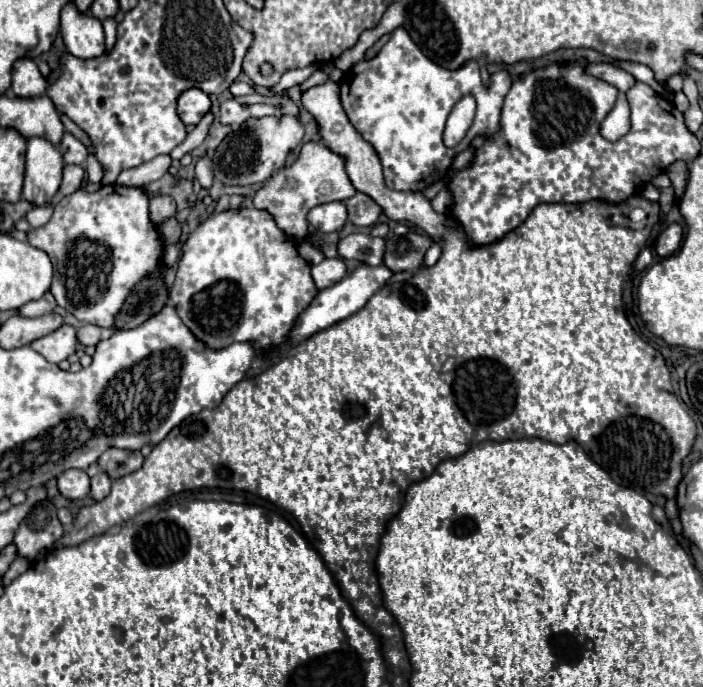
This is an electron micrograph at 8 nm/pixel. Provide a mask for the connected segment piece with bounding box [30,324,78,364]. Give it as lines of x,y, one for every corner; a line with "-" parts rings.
62,324
58,330
54,330
52,334
36,340
30,344
38,354
42,354
48,362
62,362
66,360
70,354
76,352
78,340
76,340
76,328
72,324

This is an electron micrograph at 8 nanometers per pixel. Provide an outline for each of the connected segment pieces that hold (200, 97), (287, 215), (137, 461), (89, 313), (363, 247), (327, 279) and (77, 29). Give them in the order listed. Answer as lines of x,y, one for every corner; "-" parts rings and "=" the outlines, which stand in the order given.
190,88
178,98
178,116
184,124
198,124
204,114
210,112
210,98
198,88
=
306,142
298,154
298,158
290,164
280,168
280,172
272,174
266,184
254,194
254,206
256,208
264,208
268,210
278,226
296,242
302,242
310,232
306,230
306,214
310,208
318,206
318,204
326,204
326,202
334,202
334,200
346,200
350,196
354,196
356,188
352,186
346,170
344,170
344,158
340,158
338,154
334,154
330,148
326,148
324,144
314,144
314,142
=
108,448
98,464
104,472
108,472
112,478
120,478
120,476
126,476
134,470
138,470
144,462
144,456
140,454
140,450
136,452
128,452
128,450
120,450
120,448
=
110,184
102,186
96,192
86,192
86,188
78,188
74,194
64,196
52,212
52,218
40,226
28,230
28,242
40,250
44,250
54,264
54,280
52,280
52,296
58,306
66,308
78,320
96,324
96,326
112,326
114,314
122,308
126,294
148,276
162,258
162,240
156,226
150,222
148,212
150,192
146,186
120,186
=
350,234
340,240
338,254
342,258
360,260
368,266
380,266
384,262
384,240
370,234
=
339,257
324,258
320,264
312,266
312,278
314,278
318,290
340,282
344,276
346,276
346,264
=
66,4
62,10
60,32
66,50
78,58
96,58
106,50
102,22
90,12
80,12
76,4

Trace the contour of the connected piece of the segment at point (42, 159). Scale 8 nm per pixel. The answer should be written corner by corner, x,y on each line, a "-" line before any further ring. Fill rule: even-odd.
40,136
28,138
22,198
36,206
44,206
46,202
50,202
62,182
62,168
64,158
58,146

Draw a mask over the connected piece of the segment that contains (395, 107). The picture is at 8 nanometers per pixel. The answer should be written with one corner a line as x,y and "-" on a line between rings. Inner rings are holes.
398,28
372,60
358,62
342,76
340,92
350,124
376,148
382,158
386,186
402,192
422,192
428,184
444,178
454,156
466,150
470,140
484,134
490,138
500,130
500,108
510,86
512,78
508,70
492,74
486,86
482,82
478,62
474,60
468,60
468,64
462,64
456,70
440,68
420,52
404,28
-
464,96
474,96
476,100
478,108
474,124
468,130
466,142
446,148
442,142
446,118
452,106

